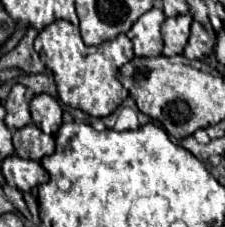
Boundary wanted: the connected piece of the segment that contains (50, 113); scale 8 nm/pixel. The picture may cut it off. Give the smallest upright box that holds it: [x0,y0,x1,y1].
[31,94,63,134]

